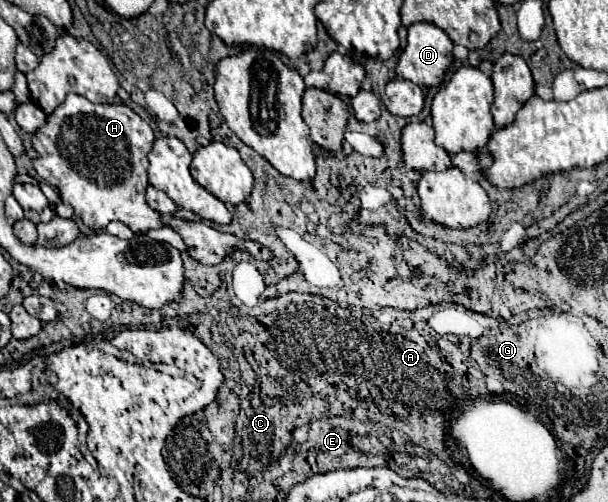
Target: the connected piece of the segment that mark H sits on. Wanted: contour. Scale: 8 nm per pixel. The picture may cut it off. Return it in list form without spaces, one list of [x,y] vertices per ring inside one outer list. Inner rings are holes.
[[[68,94],[46,120],[46,126],[32,134],[32,144],[40,158],[34,160],[34,168],[42,180],[54,186],[64,204],[74,208],[74,214],[92,230],[104,230],[112,220],[124,222],[134,234],[146,234],[148,230],[162,228],[160,214],[146,204],[148,188],[148,152],[154,142],[154,132],[146,120],[142,120],[126,104],[94,104],[78,94]],[[138,152],[138,172],[132,164],[132,154]]]

